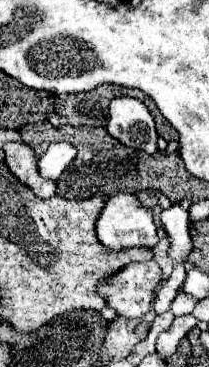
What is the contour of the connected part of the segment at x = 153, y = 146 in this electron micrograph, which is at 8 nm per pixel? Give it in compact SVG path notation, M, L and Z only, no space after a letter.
M115 98L109 104L107 132L121 144L143 150L147 154L157 152L157 130L147 106L137 98Z

